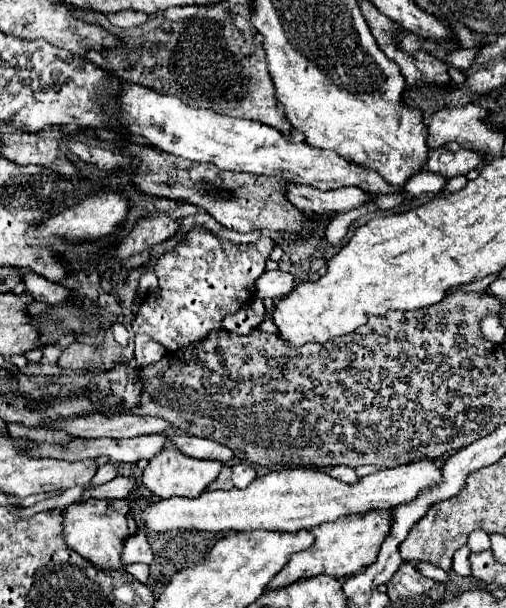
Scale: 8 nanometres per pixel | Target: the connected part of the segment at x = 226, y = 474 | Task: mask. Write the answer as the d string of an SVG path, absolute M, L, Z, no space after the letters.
M224 465L224 467L222 467L222 471L220 471L220 475L218 475L218 479L216 479L208 489L222 489L222 491L232 489L234 485L232 485L230 475L232 475L232 467L230 467L230 465Z

